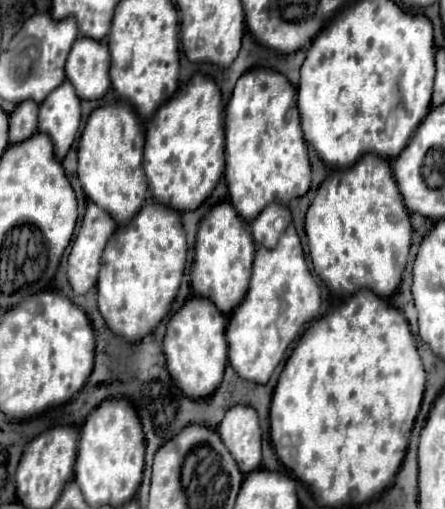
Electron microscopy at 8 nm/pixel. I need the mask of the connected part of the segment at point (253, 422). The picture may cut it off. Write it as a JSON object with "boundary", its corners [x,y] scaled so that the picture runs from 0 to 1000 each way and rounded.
{"boundary":[[[553,796],[517,800],[490,839],[490,851],[544,929],[562,929],[584,917],[589,843],[575,804]]]}

